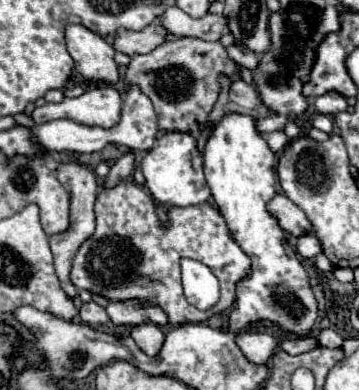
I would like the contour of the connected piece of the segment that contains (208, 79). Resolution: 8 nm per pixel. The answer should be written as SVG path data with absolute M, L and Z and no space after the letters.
M174 38L160 44L150 54L132 56L126 68L126 88L130 84L142 86L142 92L154 102L154 110L158 114L158 124L162 130L188 132L194 138L198 138L206 116L218 100L218 74L234 76L236 72L238 64L228 58L226 48L220 42L206 42L198 38Z

